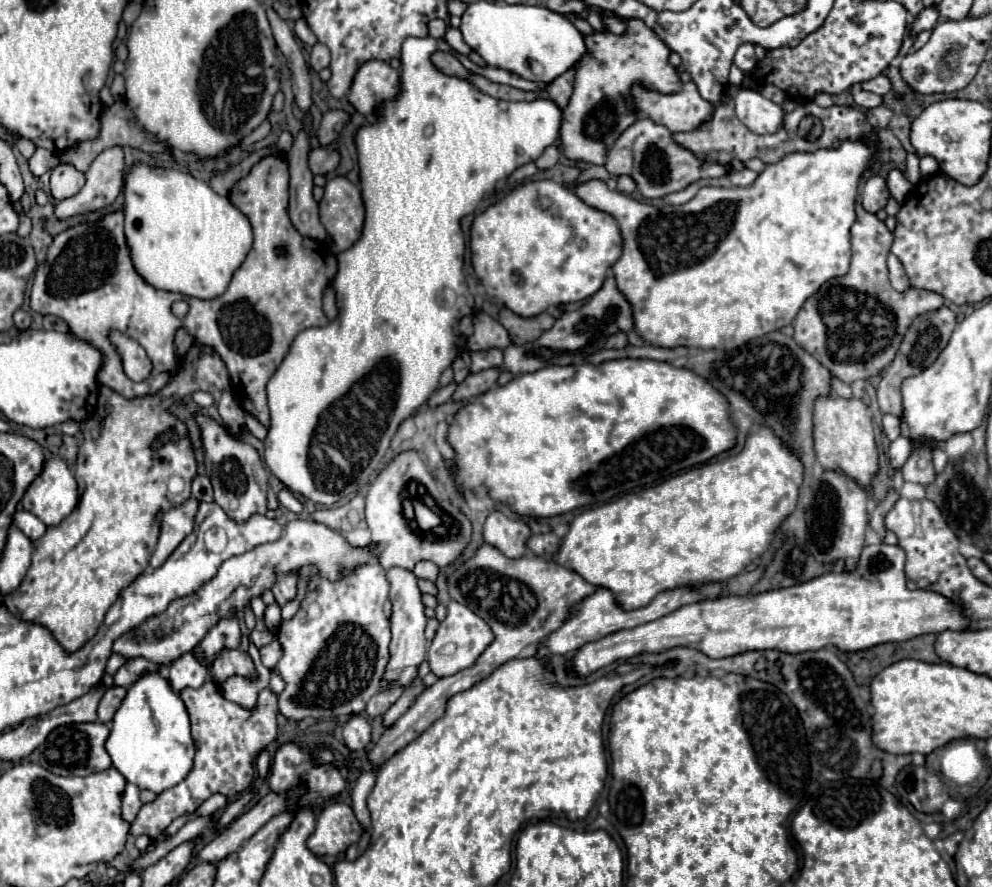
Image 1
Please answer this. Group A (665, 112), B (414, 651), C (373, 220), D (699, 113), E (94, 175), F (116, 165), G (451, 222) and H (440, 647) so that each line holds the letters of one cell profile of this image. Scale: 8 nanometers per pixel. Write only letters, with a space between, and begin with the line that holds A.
A D
B
C G
E F
H

